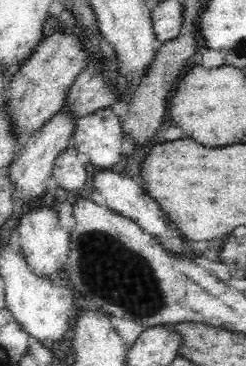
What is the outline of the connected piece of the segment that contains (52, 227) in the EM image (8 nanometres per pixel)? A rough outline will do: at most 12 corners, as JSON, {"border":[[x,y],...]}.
{"border":[[33,206],[19,220],[32,271],[63,274],[71,239],[58,213]]}

